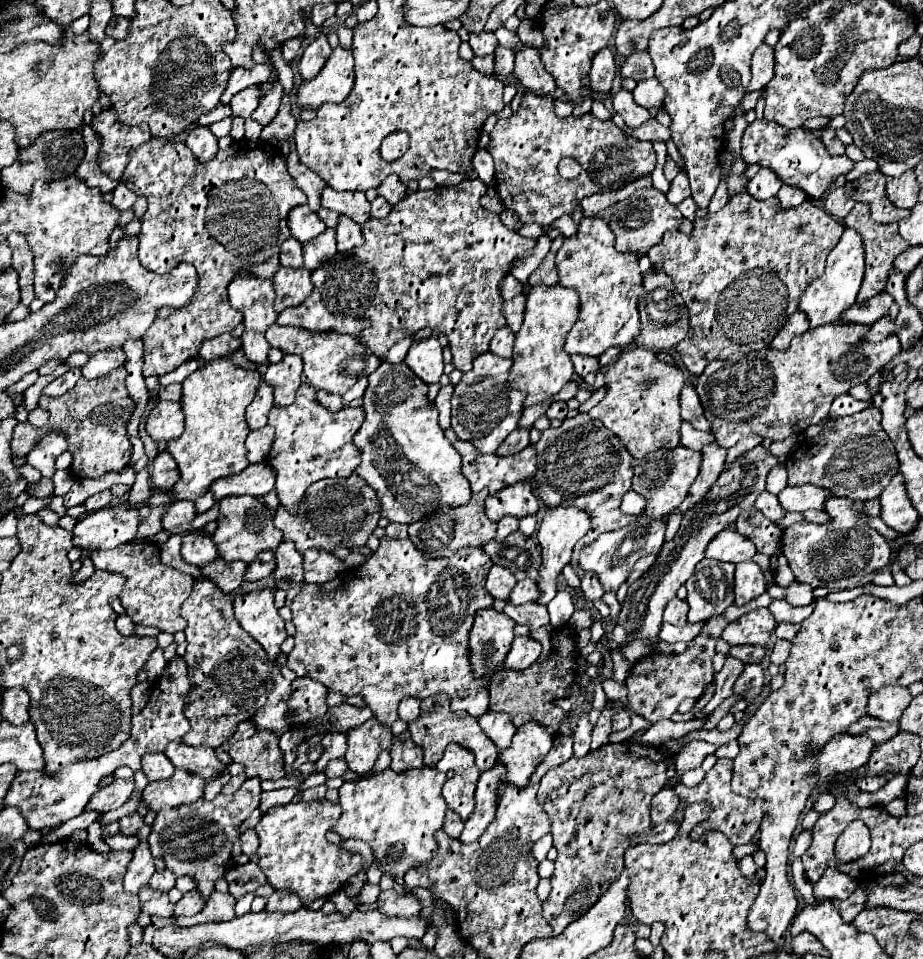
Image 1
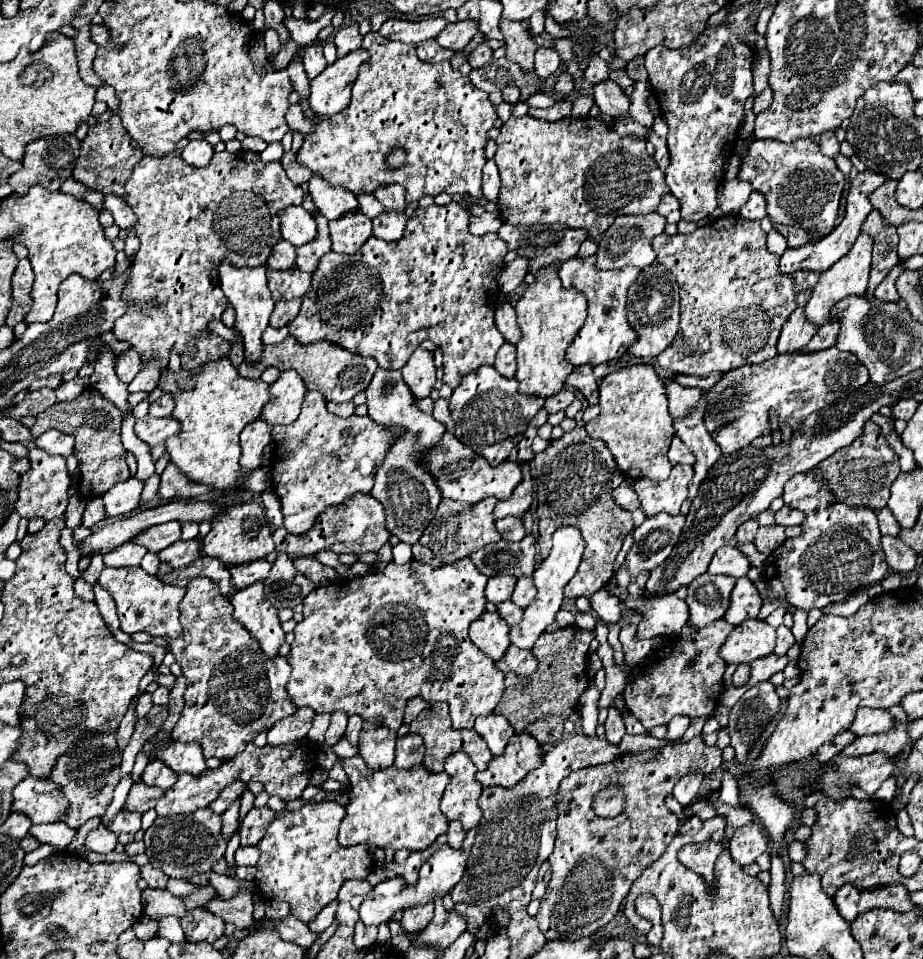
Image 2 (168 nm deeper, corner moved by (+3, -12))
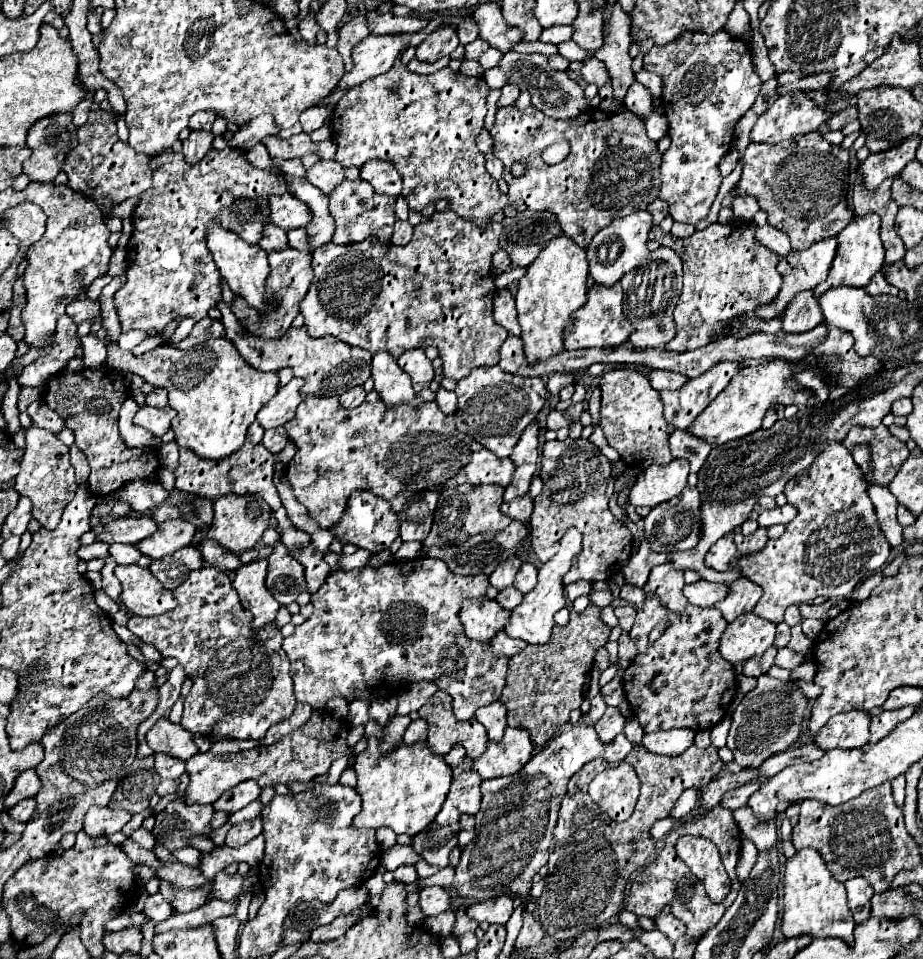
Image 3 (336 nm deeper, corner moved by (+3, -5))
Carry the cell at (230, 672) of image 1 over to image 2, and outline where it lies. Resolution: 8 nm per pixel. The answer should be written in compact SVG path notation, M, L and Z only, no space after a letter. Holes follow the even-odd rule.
M192 579L186 587L186 595L180 603L180 623L182 633L176 639L166 639L168 651L174 653L176 661L182 667L182 675L186 677L186 693L184 701L186 707L180 715L172 731L174 741L182 743L198 743L204 751L204 757L218 757L218 759L232 759L234 755L242 753L248 743L262 731L268 731L276 721L292 715L296 705L290 701L286 693L286 683L290 679L290 665L282 655L268 657L258 641L232 617L232 603L224 597L218 585L210 579Z

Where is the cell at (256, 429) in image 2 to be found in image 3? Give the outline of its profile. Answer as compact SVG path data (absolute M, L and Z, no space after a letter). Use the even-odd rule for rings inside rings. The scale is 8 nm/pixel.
M252 422L248 428L248 436L244 446L230 454L230 458L222 458L222 462L206 462L204 458L196 458L196 454L192 450L180 448L180 464L174 470L174 478L176 478L176 488L182 492L190 492L196 496L204 496L204 498L220 498L224 494L260 494L270 508L276 512L276 520L280 522L280 534L282 534L282 544L294 552L294 550L302 550L310 544L310 536L304 530L296 530L294 524L288 520L286 510L282 508L282 502L278 498L278 492L272 484L272 474L274 474L274 458L272 454L266 450L266 446L262 444L262 434L264 428L258 422Z

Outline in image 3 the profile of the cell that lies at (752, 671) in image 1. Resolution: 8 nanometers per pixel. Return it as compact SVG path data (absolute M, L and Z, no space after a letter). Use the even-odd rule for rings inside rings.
M762 674L756 688L744 694L732 714L728 748L734 752L734 762L744 768L758 768L768 756L786 750L796 742L808 712L808 698L792 682L780 682Z

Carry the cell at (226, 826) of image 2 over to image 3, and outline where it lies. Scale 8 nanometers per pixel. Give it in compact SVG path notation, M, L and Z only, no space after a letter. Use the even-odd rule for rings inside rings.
M220 870L216 876L214 876L214 896L218 898L218 900L234 900L238 894L240 894L240 890L242 890L242 876L240 874L236 874L236 876L228 876L224 870Z

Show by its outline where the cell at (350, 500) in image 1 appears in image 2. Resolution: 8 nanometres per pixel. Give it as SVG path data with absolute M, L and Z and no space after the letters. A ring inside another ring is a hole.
M354 493L348 497L342 505L334 505L318 517L318 525L310 529L310 533L304 535L290 535L284 527L274 531L274 543L276 550L265 557L269 563L273 563L278 553L288 553L290 557L296 555L314 555L320 549L330 549L334 553L378 553L384 543L388 543L390 531L386 529L386 517L384 507L380 501L376 501L372 495Z

